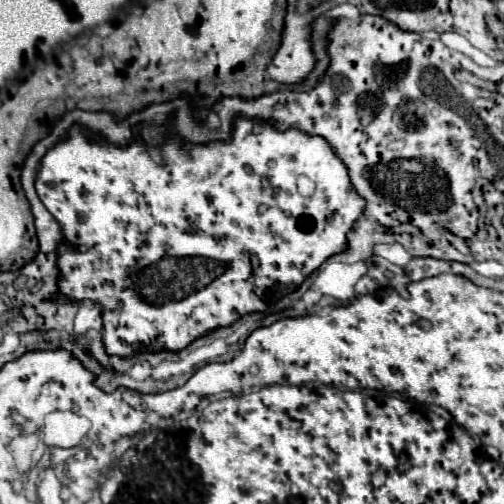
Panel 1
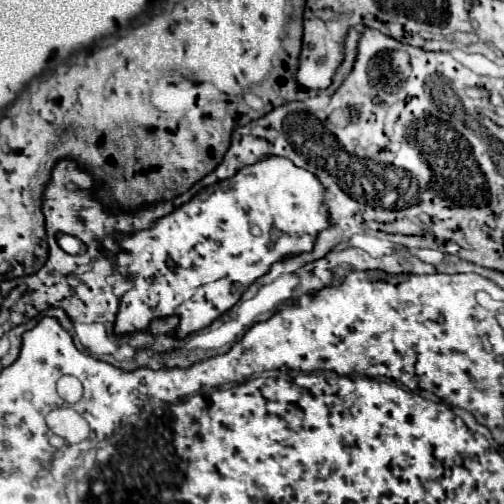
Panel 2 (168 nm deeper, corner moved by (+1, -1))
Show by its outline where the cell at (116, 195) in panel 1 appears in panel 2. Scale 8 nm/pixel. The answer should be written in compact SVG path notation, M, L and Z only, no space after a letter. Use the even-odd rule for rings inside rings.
M268 155L256 161L256 165L246 165L240 169L236 177L228 177L228 181L218 181L216 185L206 187L204 195L194 195L188 203L182 203L172 213L164 215L154 227L142 229L138 233L114 233L114 247L104 251L114 261L116 271L134 283L134 287L120 297L114 333L124 335L148 331L150 321L164 319L166 315L176 315L180 319L178 327L174 329L176 339L184 339L190 333L208 327L220 315L230 311L238 303L242 291L250 287L258 277L268 273L272 263L286 261L314 249L320 231L330 227L330 217L324 201L326 189L320 185L320 181L316 181L314 173L292 165L288 157ZM252 225L260 229L260 235L250 233Z

